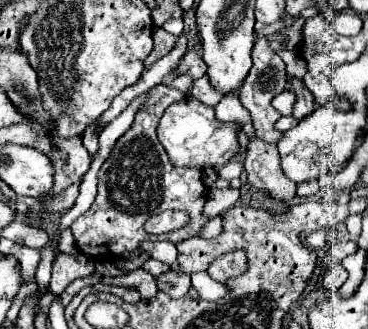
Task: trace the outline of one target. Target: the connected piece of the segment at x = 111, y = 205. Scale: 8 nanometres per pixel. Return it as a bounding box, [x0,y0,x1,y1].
[70,84,208,258]

